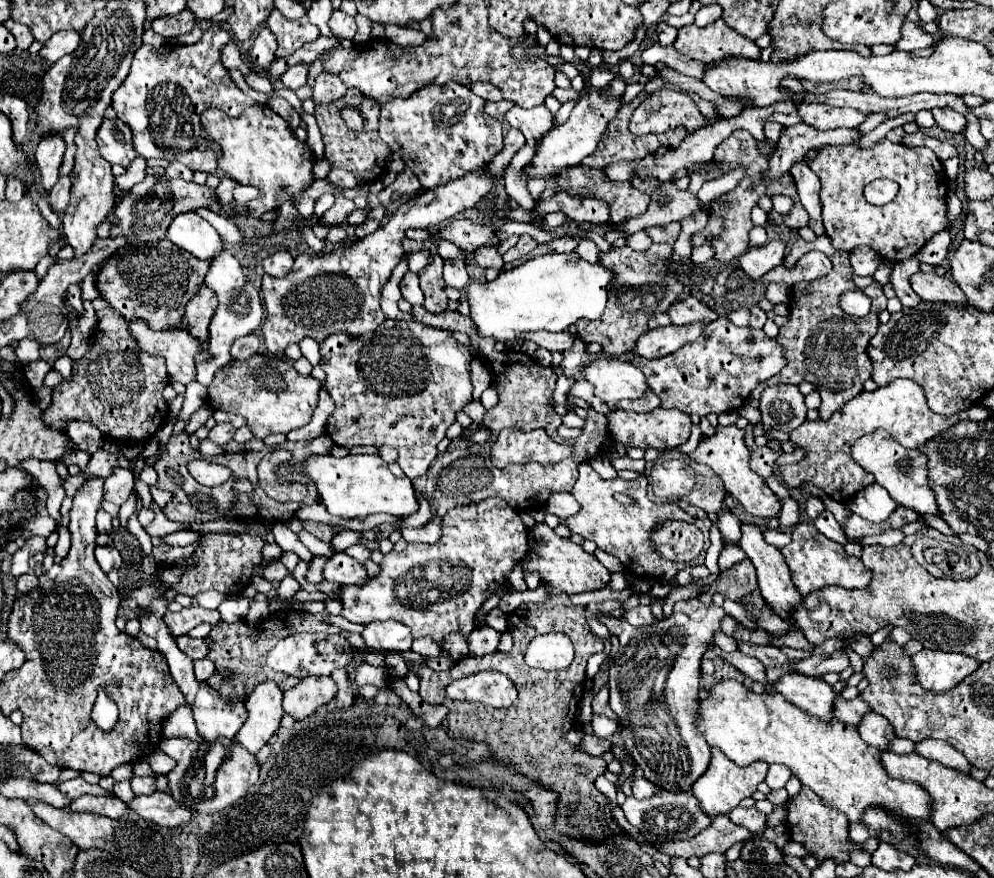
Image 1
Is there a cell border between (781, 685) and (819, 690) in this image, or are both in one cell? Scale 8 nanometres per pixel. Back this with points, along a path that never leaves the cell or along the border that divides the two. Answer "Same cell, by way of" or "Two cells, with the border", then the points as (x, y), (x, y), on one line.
Same cell, by way of (800, 690)

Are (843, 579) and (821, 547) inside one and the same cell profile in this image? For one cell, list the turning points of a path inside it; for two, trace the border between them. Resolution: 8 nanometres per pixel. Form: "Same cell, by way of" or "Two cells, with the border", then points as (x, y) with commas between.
Same cell, by way of (845, 573)

